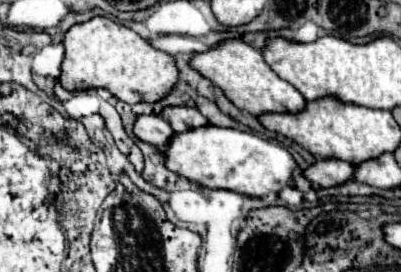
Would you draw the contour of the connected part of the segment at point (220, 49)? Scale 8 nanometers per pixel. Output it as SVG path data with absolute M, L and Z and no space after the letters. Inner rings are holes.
M226 38L210 50L192 56L190 66L204 78L208 78L216 88L220 88L236 108L246 108L252 116L264 112L298 112L306 104L306 98L298 94L294 86L290 86L270 70L270 66L262 58L262 52L248 46L240 38Z

